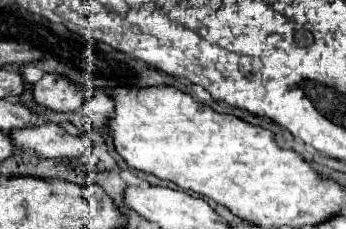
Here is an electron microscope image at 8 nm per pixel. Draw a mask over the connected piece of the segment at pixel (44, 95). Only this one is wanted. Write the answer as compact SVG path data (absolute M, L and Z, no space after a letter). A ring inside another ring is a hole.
M46 73L38 83L32 85L32 99L34 103L58 111L58 113L68 113L76 111L84 105L86 95L76 89L72 83L68 83L64 77Z

